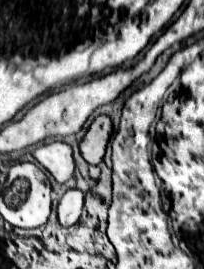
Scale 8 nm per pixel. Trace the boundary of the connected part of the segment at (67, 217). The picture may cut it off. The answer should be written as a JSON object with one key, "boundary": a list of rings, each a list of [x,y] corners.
{"boundary":[[[77,188],[65,192],[65,196],[59,200],[57,206],[57,220],[61,226],[73,226],[79,220],[83,210],[83,198],[85,194]]]}

